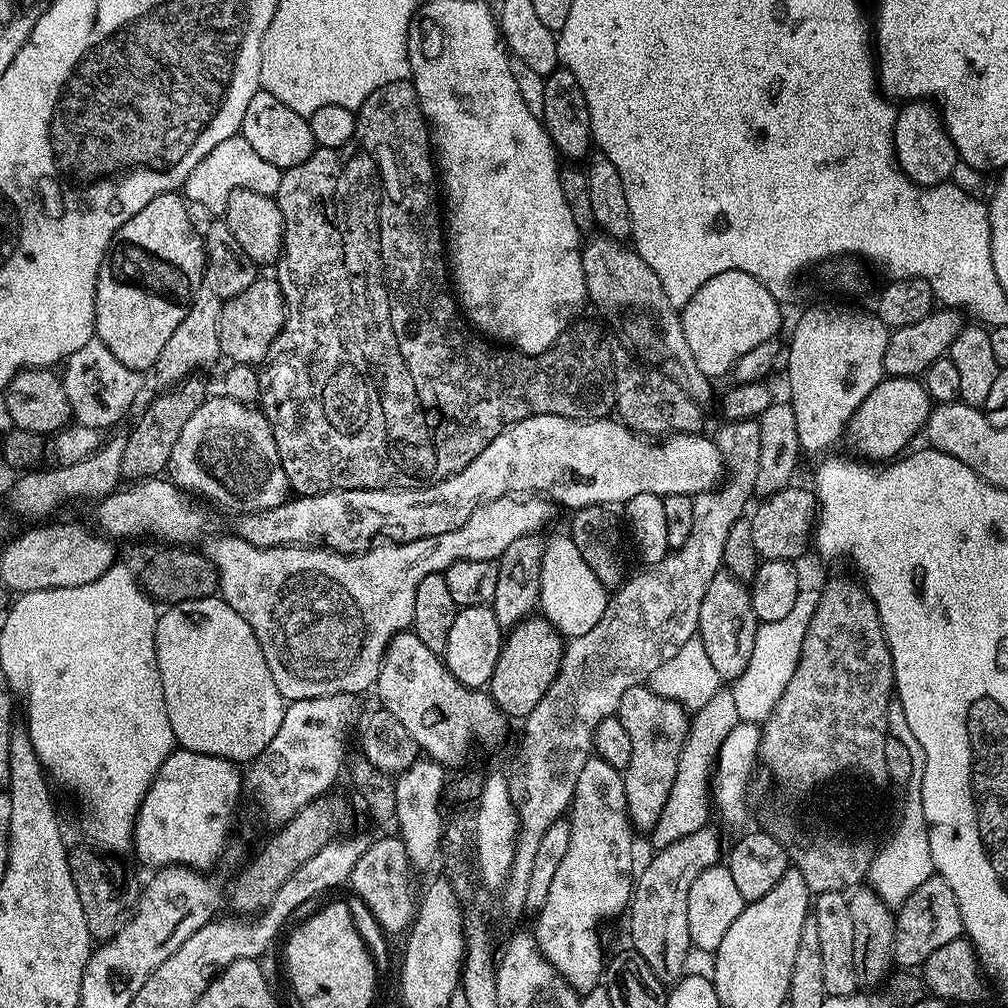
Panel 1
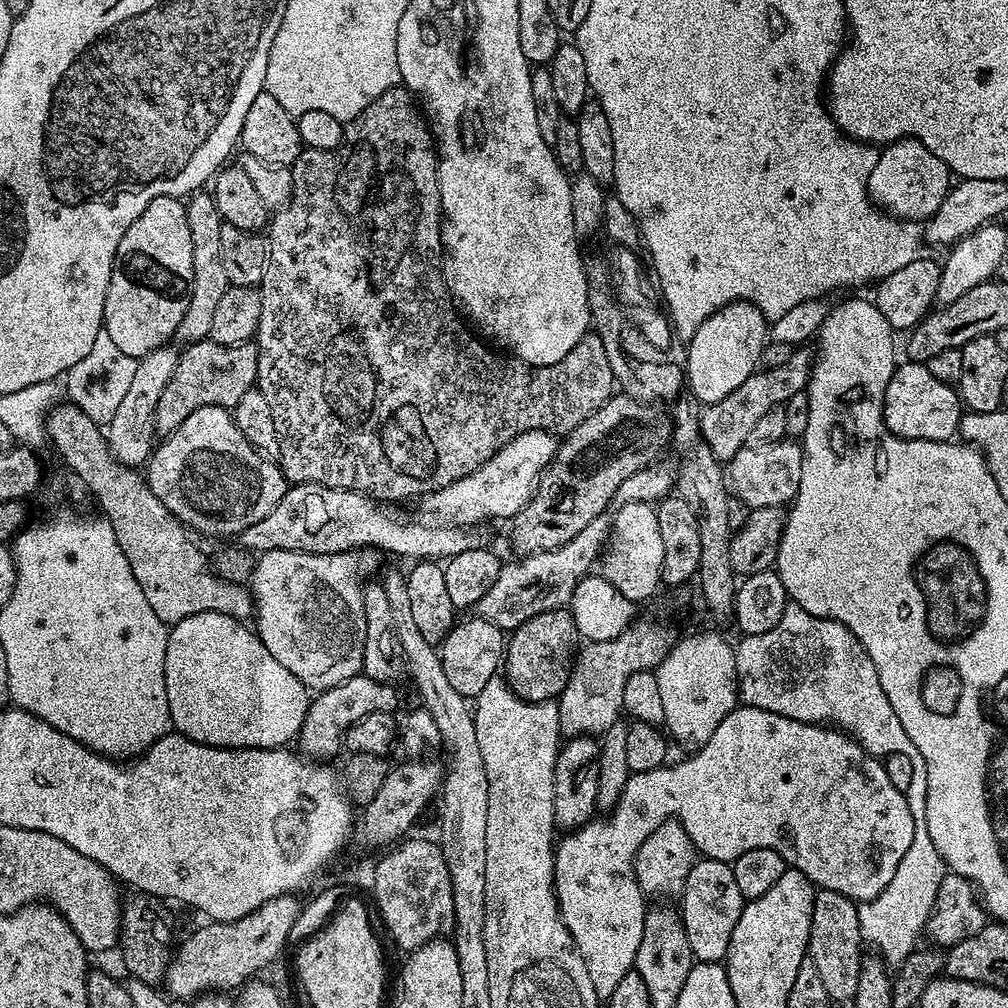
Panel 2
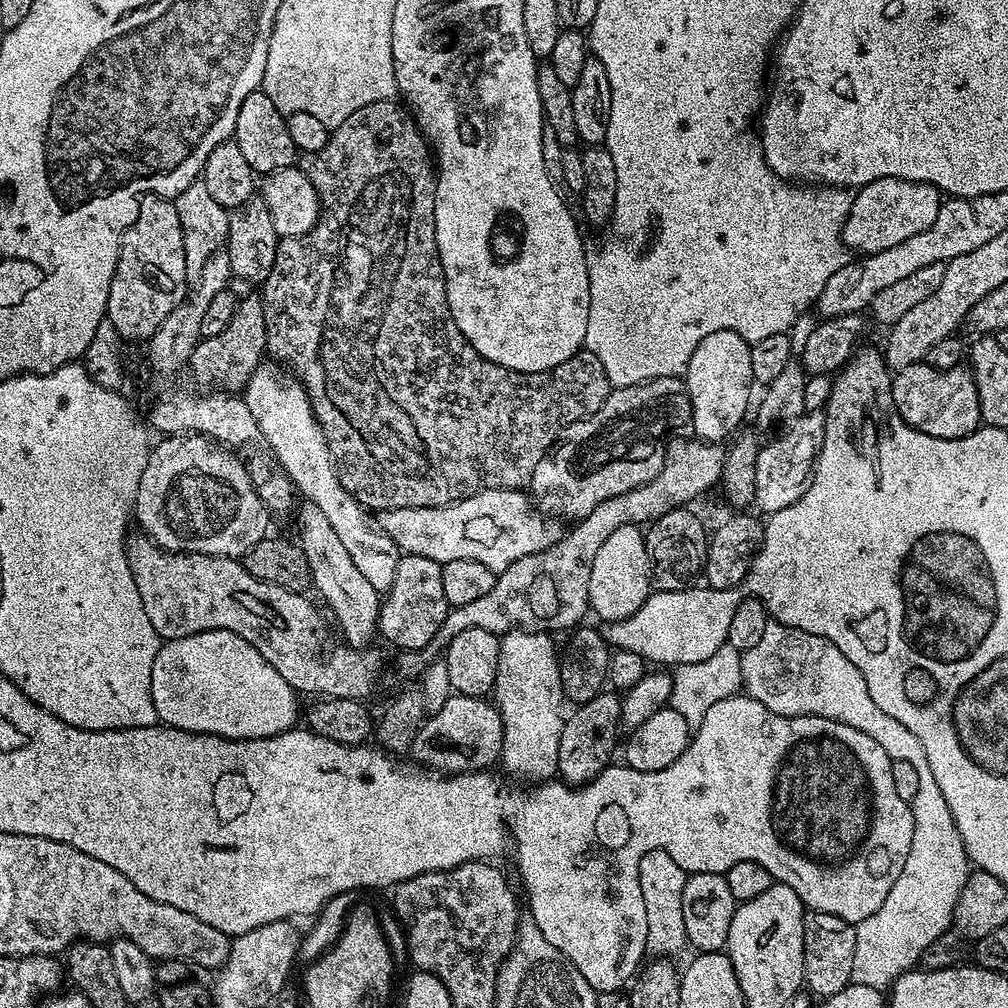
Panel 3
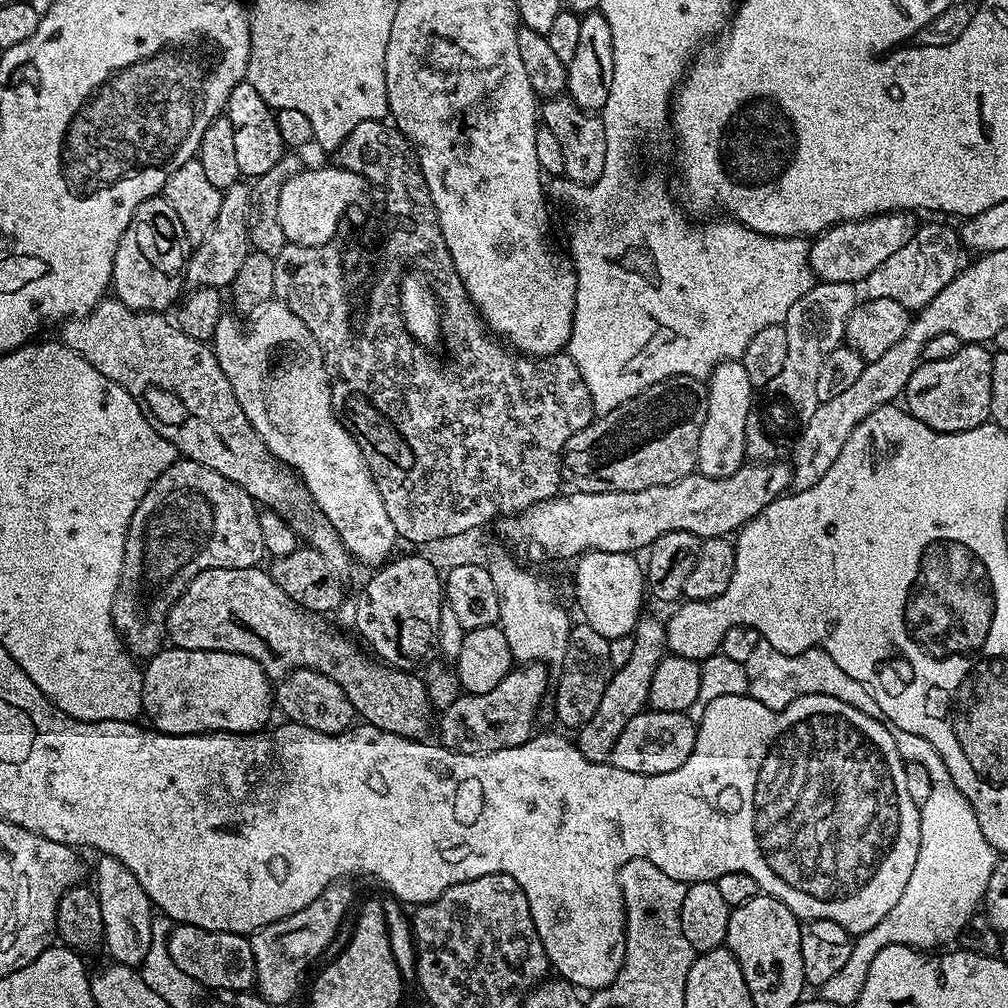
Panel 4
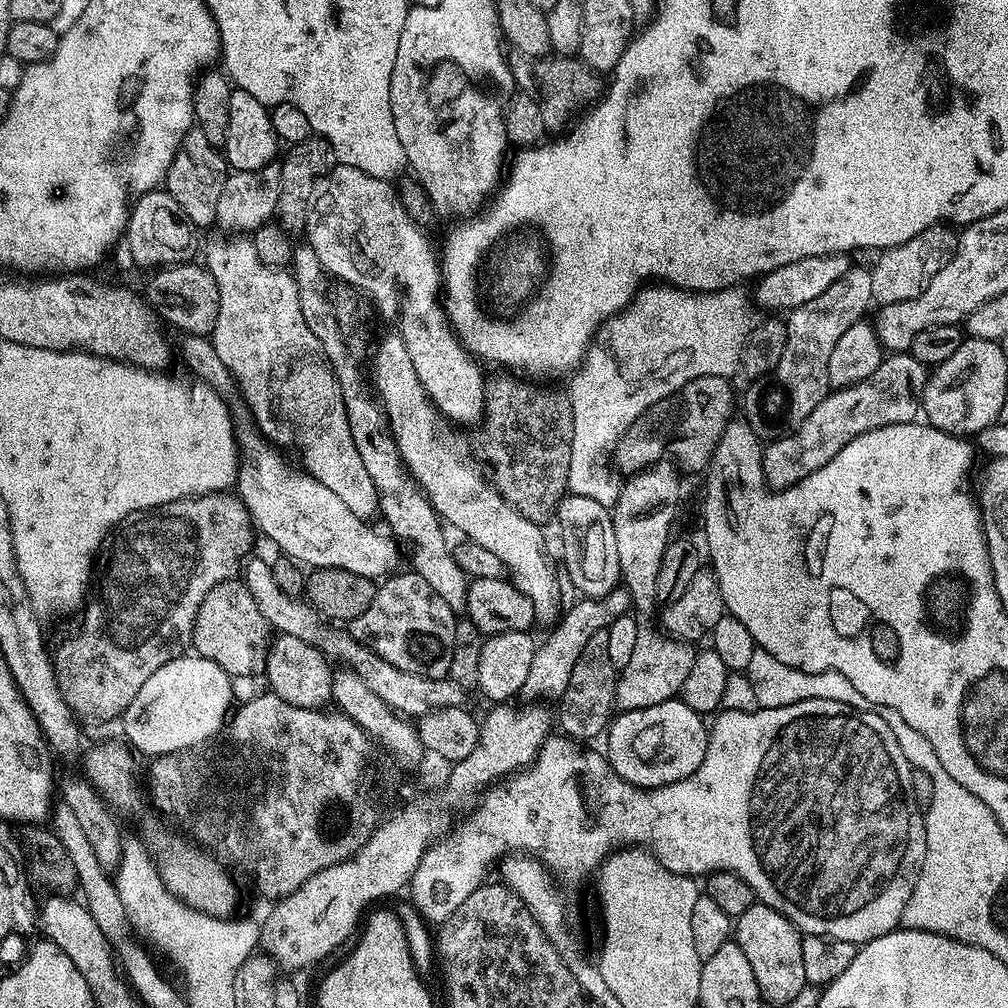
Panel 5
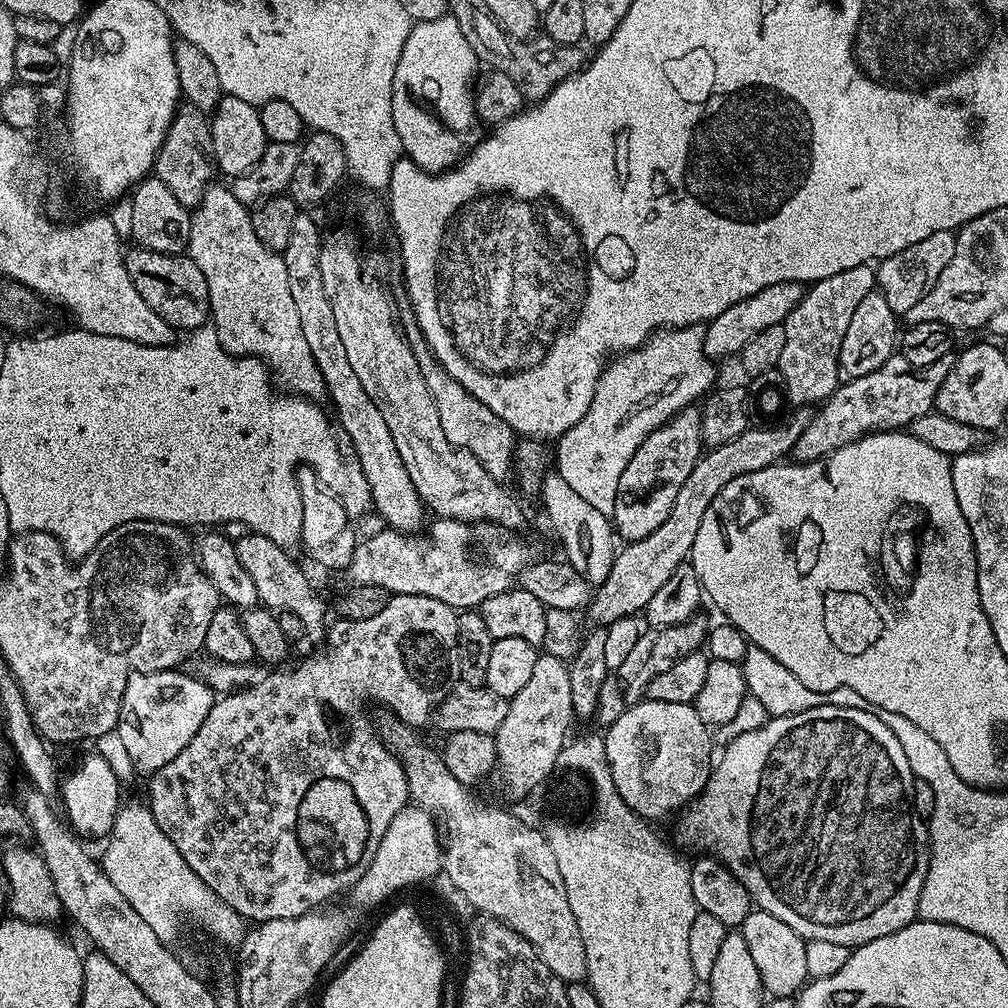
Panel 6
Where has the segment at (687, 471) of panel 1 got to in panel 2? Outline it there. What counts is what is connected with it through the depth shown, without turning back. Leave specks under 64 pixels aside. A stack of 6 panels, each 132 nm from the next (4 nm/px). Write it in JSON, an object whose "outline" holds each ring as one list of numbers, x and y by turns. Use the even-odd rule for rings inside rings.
{"outline":[[538,430,519,432,510,442,506,442,490,459,469,476,450,482,450,486,431,493,435,519,448,526,472,526,479,520,504,520,516,516,526,502,536,492,540,476,548,469,548,464,556,456,558,440,553,433],[785,438,779,444,765,443,763,446,745,446,734,454,734,458,727,461,726,480,730,485,733,497,742,502,751,510,754,508,765,508,766,506,788,506,796,499,798,486,802,482,802,458,803,447,795,439]]}

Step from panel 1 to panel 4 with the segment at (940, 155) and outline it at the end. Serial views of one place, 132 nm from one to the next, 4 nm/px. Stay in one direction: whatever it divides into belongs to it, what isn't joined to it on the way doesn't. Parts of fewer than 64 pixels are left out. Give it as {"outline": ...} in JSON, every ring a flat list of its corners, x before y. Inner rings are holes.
{"outline":[[897,210,835,224,811,241,808,265,821,281,829,284,842,282,855,285,863,282,874,270,878,270,878,266,882,266,882,262,886,262,886,258,890,258,890,254,898,254,898,250,902,250,902,246,912,240,916,222,909,216,907,211]]}

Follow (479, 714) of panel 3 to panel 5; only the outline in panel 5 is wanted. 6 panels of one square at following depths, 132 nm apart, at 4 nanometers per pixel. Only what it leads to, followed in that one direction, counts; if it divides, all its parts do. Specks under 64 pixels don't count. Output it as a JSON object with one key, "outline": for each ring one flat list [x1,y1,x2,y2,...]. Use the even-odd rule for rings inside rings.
{"outline":[[617,586,603,599,580,598,577,604,572,604,563,609,562,615,557,619,552,632,537,647,534,654,534,662,530,662,530,674,526,674,526,680,522,689,522,696,528,702,556,702,559,700,566,684,570,679,570,672,578,661,582,648,593,635,607,629,619,616,629,615,632,608,632,600,628,597,623,587]]}

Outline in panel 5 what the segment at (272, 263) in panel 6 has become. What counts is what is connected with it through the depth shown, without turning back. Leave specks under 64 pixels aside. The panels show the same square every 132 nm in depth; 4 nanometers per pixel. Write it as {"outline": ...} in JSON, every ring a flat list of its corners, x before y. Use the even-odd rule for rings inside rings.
{"outline":[[251,239,229,240,232,240,229,244,214,245,206,259,206,267,210,274,214,274,220,295,218,322,210,337,214,350,218,350,218,358,222,358,222,362,226,362,226,370,232,372,236,387,252,411,252,419,260,435,276,446,297,444,304,459,303,471,309,472,315,480,322,482,322,486,338,494,340,501,349,510,354,510,356,516,375,517,380,507,380,495,374,482,370,482,370,474,362,463,362,454,358,454,358,446,354,446,350,422,346,418,344,392,338,386,338,378,318,338,314,338,310,326,306,326,306,318,302,318,295,278,291,271,263,264,256,256]]}

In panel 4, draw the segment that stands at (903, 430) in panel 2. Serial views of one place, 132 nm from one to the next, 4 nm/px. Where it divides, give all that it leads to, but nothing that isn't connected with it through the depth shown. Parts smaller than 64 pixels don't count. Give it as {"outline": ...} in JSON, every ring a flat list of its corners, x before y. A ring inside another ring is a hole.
{"outline":[[965,343,954,358,917,364,902,393,907,412,936,432,974,430,974,426,989,423,992,352,986,349,984,344]]}

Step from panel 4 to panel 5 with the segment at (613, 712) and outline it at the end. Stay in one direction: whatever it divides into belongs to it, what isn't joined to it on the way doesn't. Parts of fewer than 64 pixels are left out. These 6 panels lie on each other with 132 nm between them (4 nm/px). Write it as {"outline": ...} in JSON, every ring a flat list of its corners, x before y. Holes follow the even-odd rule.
{"outline":[[657,462,643,472,629,475,621,483,618,502,610,509,610,535,617,548,622,587,637,613,655,613,658,608,658,566,662,566,662,554,673,535,672,523,676,520,676,507,680,504,679,478,677,469,671,463],[639,617,638,639,630,662,626,662,626,666,619,669,614,704,620,712,654,706,679,697,680,688,686,682,686,674,690,674,696,664,697,649,689,641,669,636,659,627,651,628,651,624,650,617]]}

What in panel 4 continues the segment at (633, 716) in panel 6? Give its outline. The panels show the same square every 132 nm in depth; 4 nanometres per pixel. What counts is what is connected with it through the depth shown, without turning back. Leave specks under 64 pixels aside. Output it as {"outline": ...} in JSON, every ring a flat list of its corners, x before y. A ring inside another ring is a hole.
{"outline":[[645,710,626,722,618,742,614,742,611,764,634,774,666,774,678,770,694,750,696,741,696,724,688,721,682,712,654,712]]}

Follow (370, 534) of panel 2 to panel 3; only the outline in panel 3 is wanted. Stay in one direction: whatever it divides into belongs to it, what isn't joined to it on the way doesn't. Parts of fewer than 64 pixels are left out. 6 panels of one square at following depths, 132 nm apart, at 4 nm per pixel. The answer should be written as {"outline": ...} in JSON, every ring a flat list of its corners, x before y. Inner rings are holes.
{"outline":[[483,488,470,498,441,508,399,508,379,513,378,527,399,546,401,553,430,558,442,566,458,558,470,558,470,562,482,562,482,566,499,574,518,558,538,554,556,544,566,531,555,515,532,508,524,495,515,488]]}

